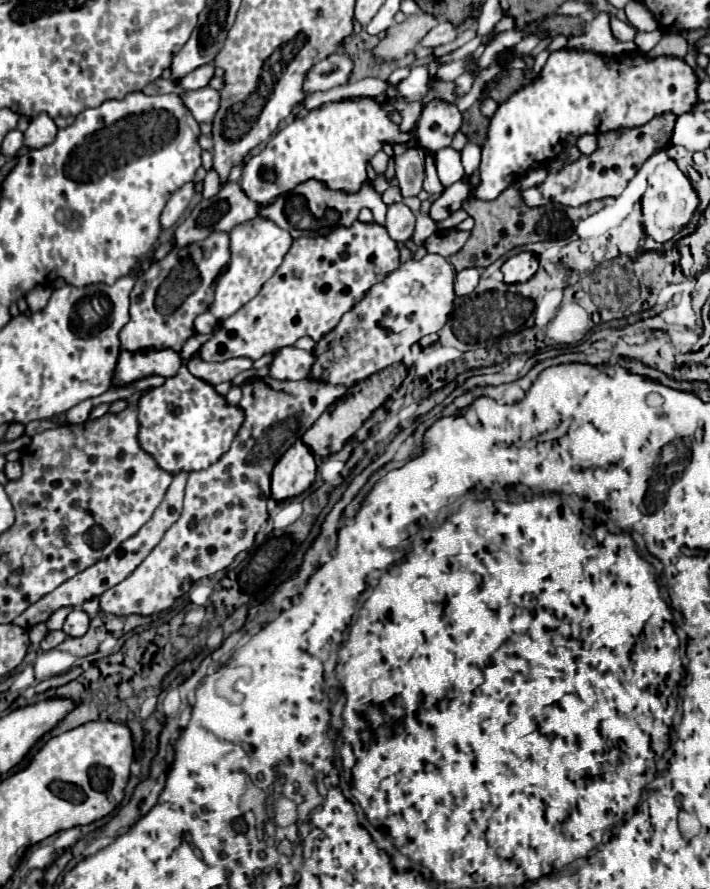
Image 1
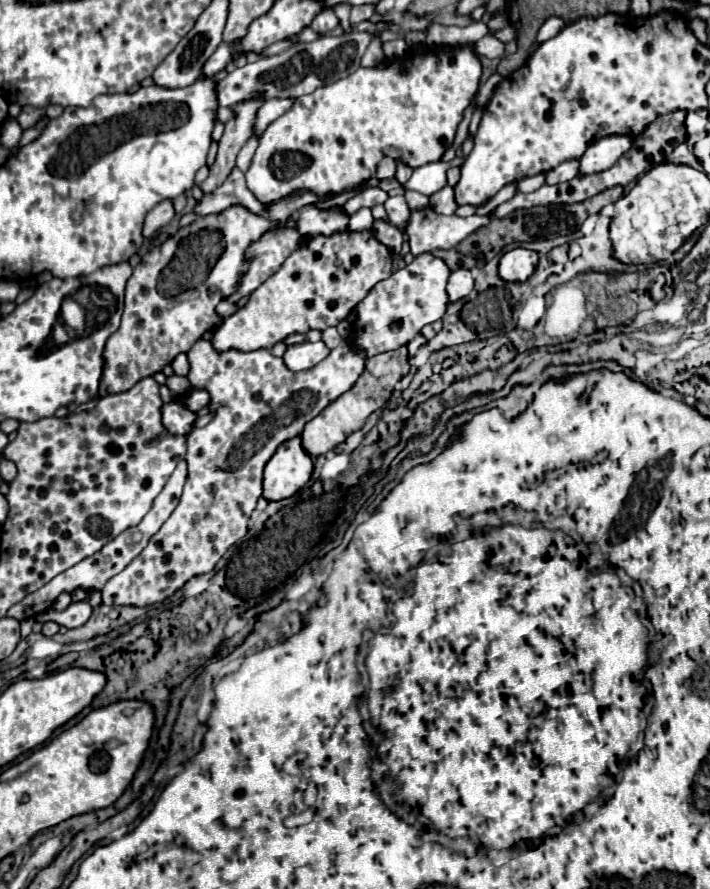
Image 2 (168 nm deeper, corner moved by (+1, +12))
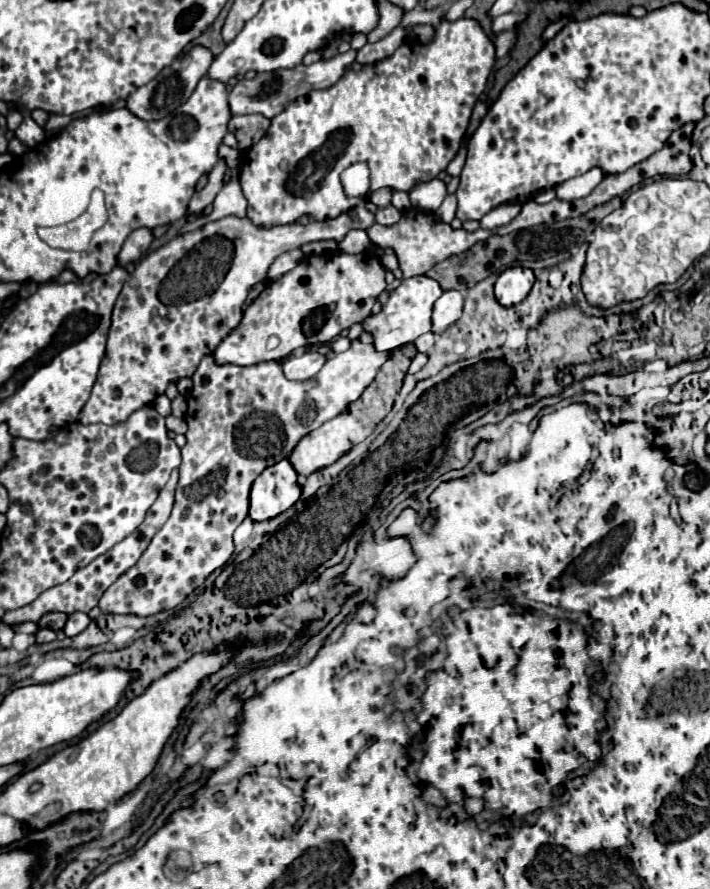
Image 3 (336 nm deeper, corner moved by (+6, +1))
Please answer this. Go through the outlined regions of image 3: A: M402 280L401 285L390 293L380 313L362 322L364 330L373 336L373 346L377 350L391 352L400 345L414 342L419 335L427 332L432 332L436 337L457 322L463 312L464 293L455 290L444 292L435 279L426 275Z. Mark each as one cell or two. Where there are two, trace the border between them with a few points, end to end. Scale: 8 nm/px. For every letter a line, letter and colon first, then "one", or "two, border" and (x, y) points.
A: two, border (443, 291), (432, 304), (430, 314), (431, 331)

